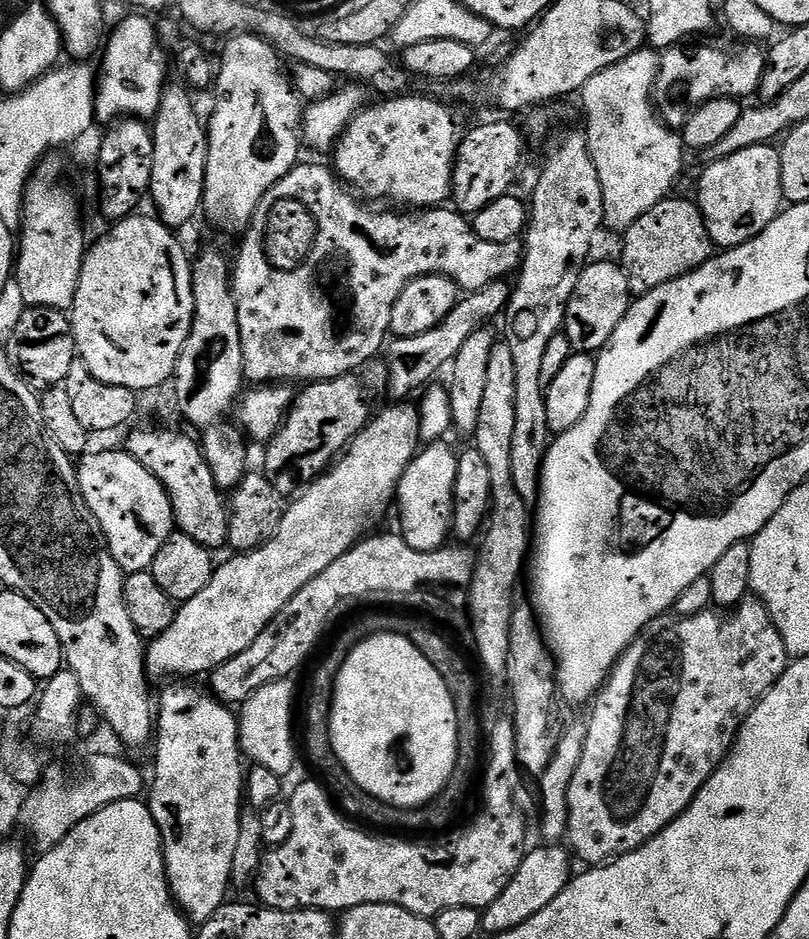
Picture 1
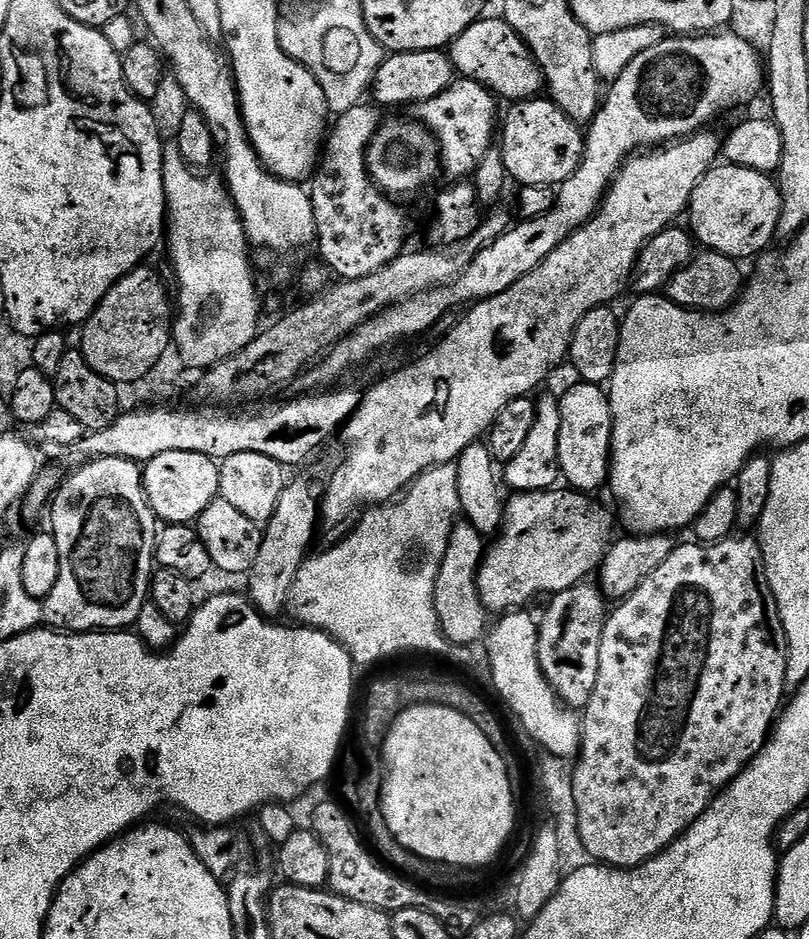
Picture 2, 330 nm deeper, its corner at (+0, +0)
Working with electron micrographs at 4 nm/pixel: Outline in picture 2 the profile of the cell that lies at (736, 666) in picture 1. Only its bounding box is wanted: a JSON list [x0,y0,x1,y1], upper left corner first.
[572,534,788,868]

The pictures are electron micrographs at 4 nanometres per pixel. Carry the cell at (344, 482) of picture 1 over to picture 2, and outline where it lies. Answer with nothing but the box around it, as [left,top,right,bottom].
[319,130,721,532]

